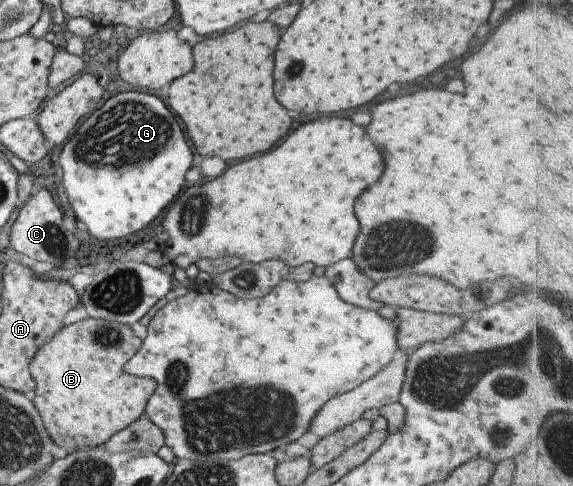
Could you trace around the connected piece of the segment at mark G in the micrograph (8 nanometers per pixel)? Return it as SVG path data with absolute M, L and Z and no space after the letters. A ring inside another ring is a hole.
M123 92L123 94L117 94L117 96L107 98L101 108L97 108L91 116L87 116L87 120L83 120L83 124L77 130L77 134L69 142L65 142L65 146L61 150L59 166L63 170L63 190L67 194L67 200L71 204L71 210L73 210L74 216L77 216L85 224L87 232L93 238L97 240L115 240L115 238L123 238L123 236L129 236L131 232L137 232L141 228L145 228L154 218L163 214L165 206L168 206L171 202L171 196L181 188L183 176L189 170L191 160L193 160L191 158L191 150L189 150L189 146L187 146L187 142L183 138L183 132L181 132L177 120L173 118L173 114L165 108L165 104L159 98L155 98L151 94L145 94L145 92Z

